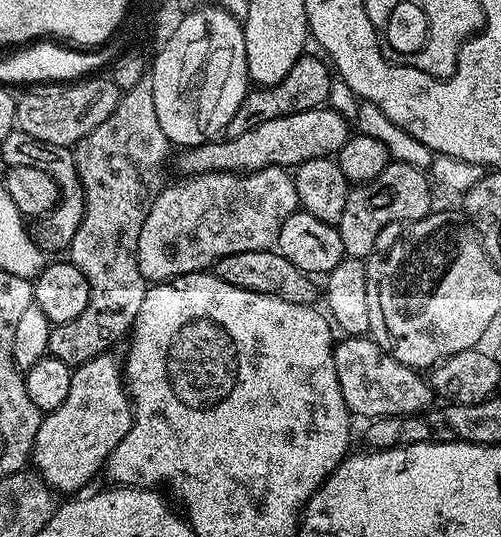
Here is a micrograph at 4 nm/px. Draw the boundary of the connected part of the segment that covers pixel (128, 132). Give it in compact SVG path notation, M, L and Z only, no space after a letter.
M144 81L135 86L131 91L124 91L119 96L119 104L117 109L113 109L113 113L109 113L109 117L105 117L105 121L101 121L101 125L97 125L97 129L89 132L79 143L74 144L75 164L77 165L77 173L79 174L79 183L83 186L81 196L81 204L83 203L83 211L81 210L81 218L79 220L79 228L73 237L69 248L69 259L75 263L77 269L81 271L88 279L91 286L89 289L89 303L85 311L81 313L76 320L66 321L64 324L54 324L49 333L49 345L47 350L50 355L57 357L61 361L65 361L71 368L80 367L85 361L89 361L93 357L110 352L111 346L118 341L119 338L126 336L131 328L135 326L135 318L141 309L141 301L145 301L145 293L148 289L148 281L141 273L141 269L137 265L137 237L141 237L141 225L145 225L145 217L149 213L149 209L153 205L153 201L163 190L165 180L163 180L163 166L167 163L167 154L173 151L172 143L165 137L165 133L161 129L161 121L157 121L157 109L153 109L153 93L151 92L150 82Z

